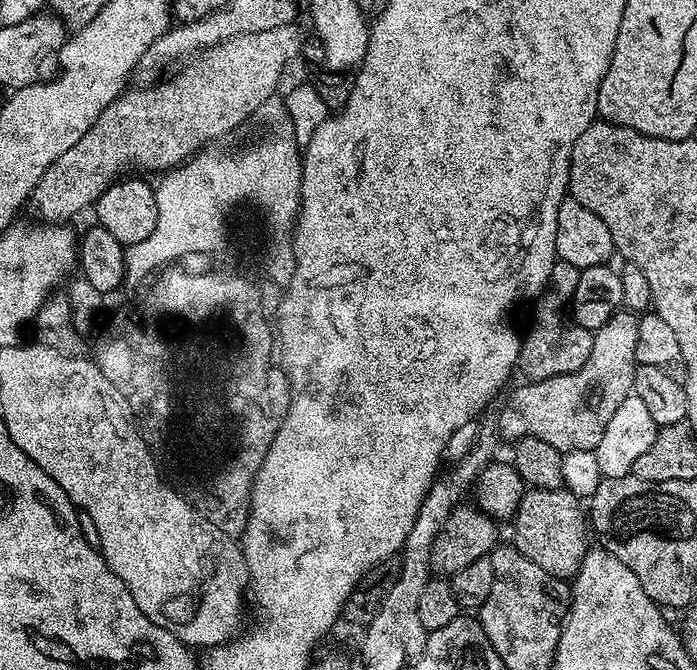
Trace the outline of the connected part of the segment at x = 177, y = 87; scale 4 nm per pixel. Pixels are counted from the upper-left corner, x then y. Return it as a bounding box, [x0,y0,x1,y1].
[30,23,302,224]

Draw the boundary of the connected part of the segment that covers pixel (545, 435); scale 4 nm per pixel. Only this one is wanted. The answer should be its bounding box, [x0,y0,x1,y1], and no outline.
[498,310,638,453]

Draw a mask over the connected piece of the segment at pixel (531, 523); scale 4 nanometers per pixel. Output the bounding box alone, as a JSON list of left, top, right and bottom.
[514,487,590,580]

